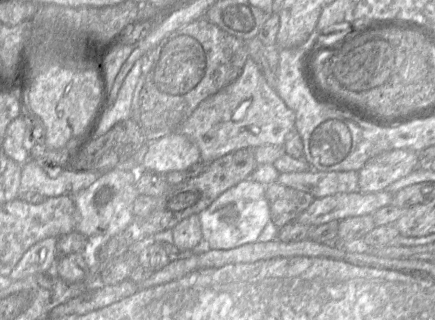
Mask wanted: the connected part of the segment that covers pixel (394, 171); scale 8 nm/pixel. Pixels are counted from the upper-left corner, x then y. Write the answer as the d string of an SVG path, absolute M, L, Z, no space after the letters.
M396 149L370 158L358 171L359 191L383 191L419 167L419 152Z

